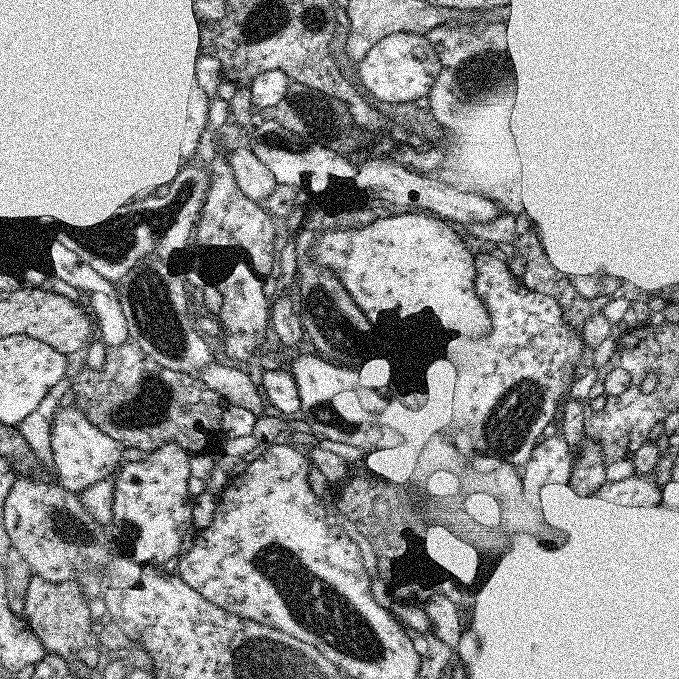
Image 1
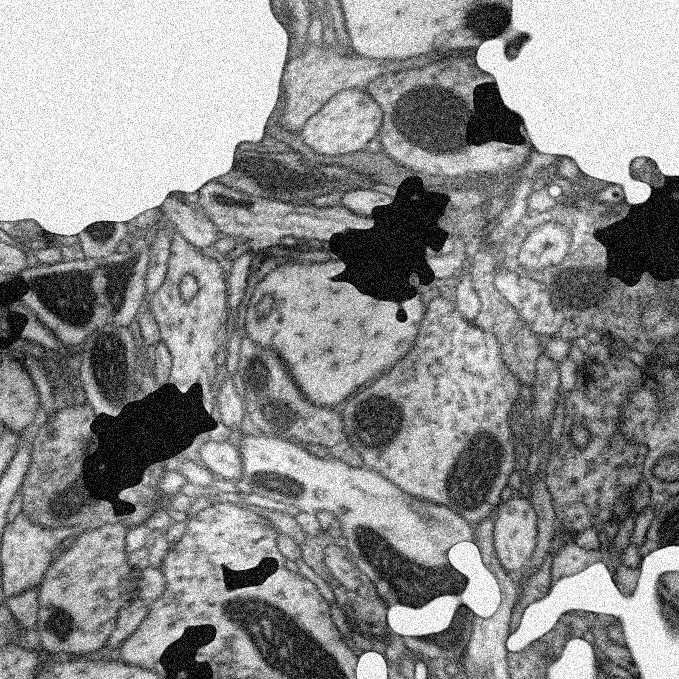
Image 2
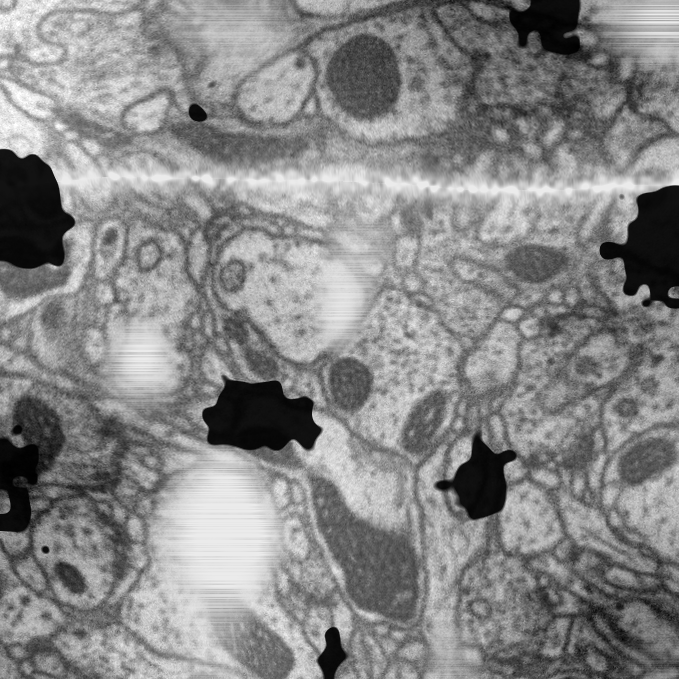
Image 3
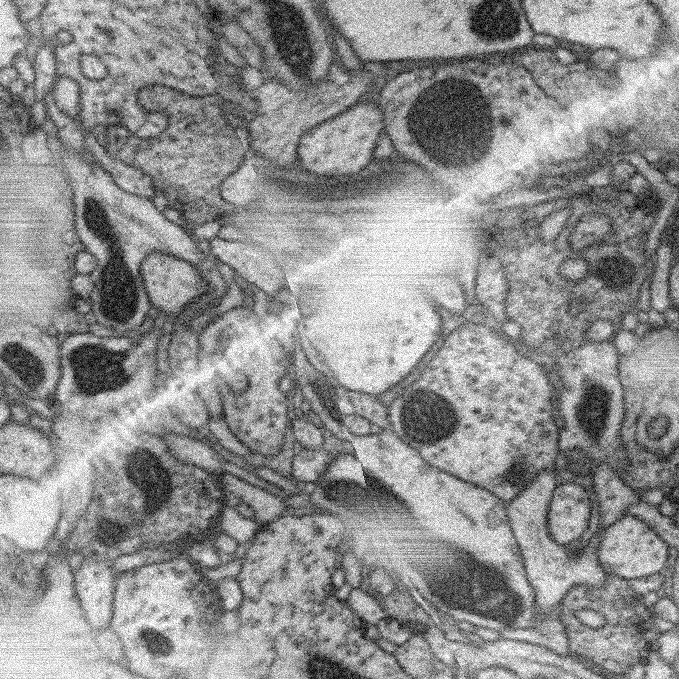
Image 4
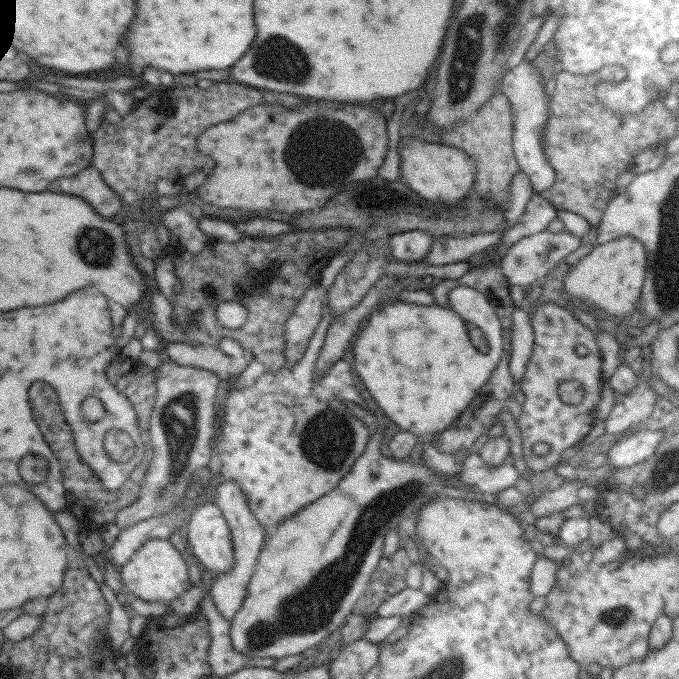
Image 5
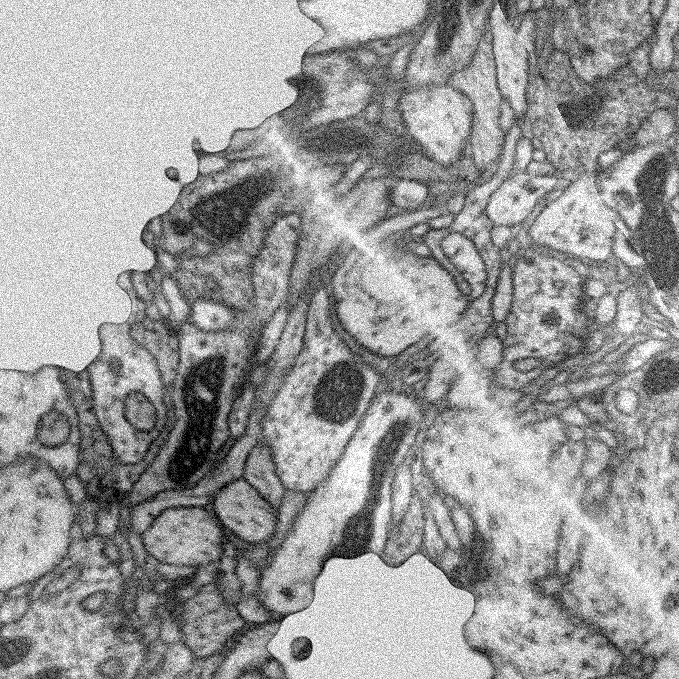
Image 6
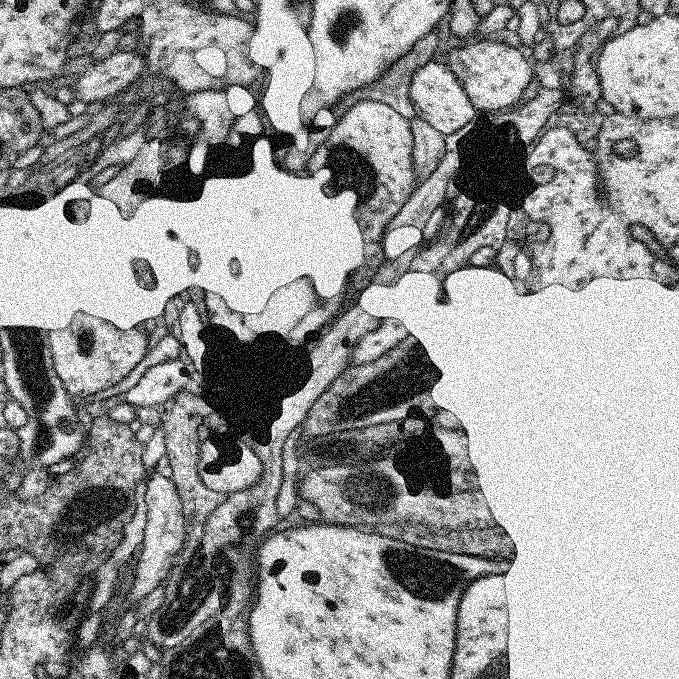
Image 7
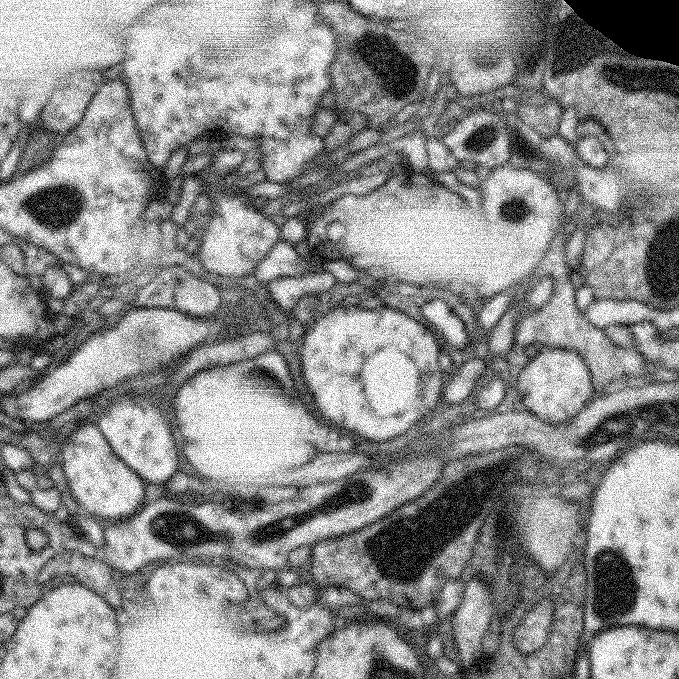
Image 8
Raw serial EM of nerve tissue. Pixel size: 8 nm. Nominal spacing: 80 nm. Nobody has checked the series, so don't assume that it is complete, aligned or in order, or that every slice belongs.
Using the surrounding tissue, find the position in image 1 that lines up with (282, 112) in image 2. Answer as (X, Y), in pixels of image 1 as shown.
(336, 44)

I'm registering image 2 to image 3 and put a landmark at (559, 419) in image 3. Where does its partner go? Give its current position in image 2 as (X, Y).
(602, 487)

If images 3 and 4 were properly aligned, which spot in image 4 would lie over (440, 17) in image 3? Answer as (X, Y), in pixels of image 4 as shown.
(532, 65)

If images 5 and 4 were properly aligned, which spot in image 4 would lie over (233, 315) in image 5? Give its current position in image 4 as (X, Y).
(573, 272)

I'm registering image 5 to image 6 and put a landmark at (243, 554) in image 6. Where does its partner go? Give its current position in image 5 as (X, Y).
(214, 597)

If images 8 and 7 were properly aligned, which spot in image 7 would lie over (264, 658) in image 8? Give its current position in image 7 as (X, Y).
(577, 243)

